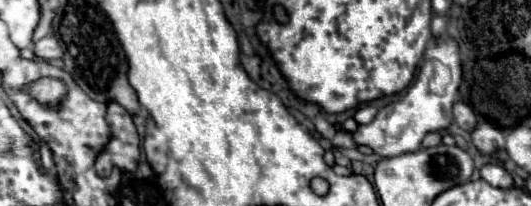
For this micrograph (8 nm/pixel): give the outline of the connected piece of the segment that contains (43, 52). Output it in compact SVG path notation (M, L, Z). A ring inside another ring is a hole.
M49 35L49 37L41 39L41 41L37 41L37 43L33 45L33 51L35 51L37 57L47 59L47 61L63 57L63 51L61 51L61 47L59 47L59 41L57 41L53 35Z

